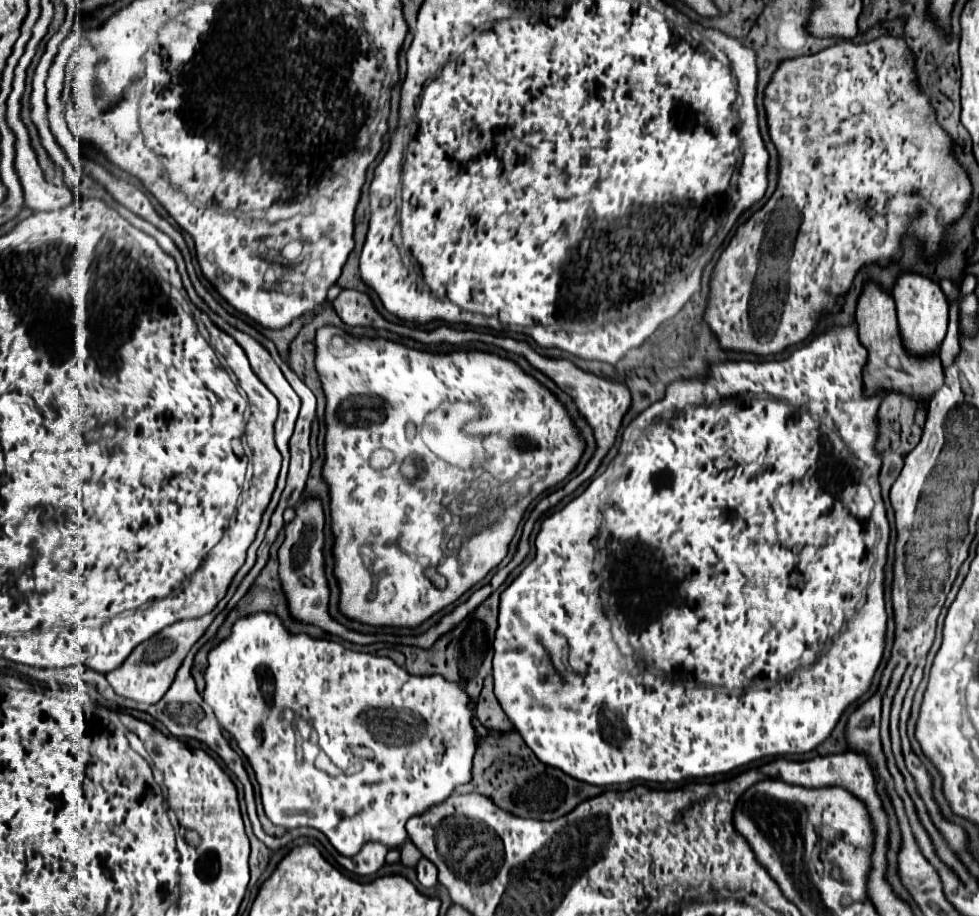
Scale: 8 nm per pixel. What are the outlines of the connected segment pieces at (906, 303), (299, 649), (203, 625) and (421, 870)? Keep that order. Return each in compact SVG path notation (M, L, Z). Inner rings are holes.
M903 271L895 279L893 287L893 299L897 303L897 317L899 317L899 329L903 335L903 343L911 353L927 353L937 351L941 341L947 333L947 297L943 295L941 287L929 279L927 275L915 273L915 271Z
M257 611L237 619L231 629L231 635L223 639L219 645L215 645L209 651L207 659L209 659L209 665L205 671L207 685L205 685L203 699L215 711L221 727L233 735L239 749L249 759L255 771L257 783L261 787L265 815L269 817L273 825L279 825L287 831L297 827L313 827L317 831L323 831L327 839L331 841L331 845L345 857L355 857L361 851L361 847L369 841L377 841L385 845L387 849L399 849L408 839L405 828L407 819L429 811L437 803L443 803L445 799L453 795L457 785L465 785L473 779L471 771L473 771L473 755L477 751L477 731L471 721L475 719L475 709L471 707L471 697L465 693L461 683L447 681L443 675L415 677L415 675L409 675L403 667L397 667L397 663L389 657L377 657L369 653L351 651L351 649L345 649L337 641L313 639L307 633L289 633L283 621L277 617L277 613L267 613L267 611Z
M211 611L203 617L197 619L185 619L181 623L175 623L173 627L165 627L161 633L153 635L147 641L139 643L133 653L111 673L107 673L107 681L113 687L113 691L125 699L131 699L135 703L147 703L147 705L155 705L165 691L171 687L175 671L179 669L179 665L183 663L187 651L193 647L193 643L205 633L205 629L211 625L211 621L215 619L217 611ZM163 639L163 641L161 641Z
M420 859L416 866L417 879L423 887L435 887L437 885L437 867L429 859Z

